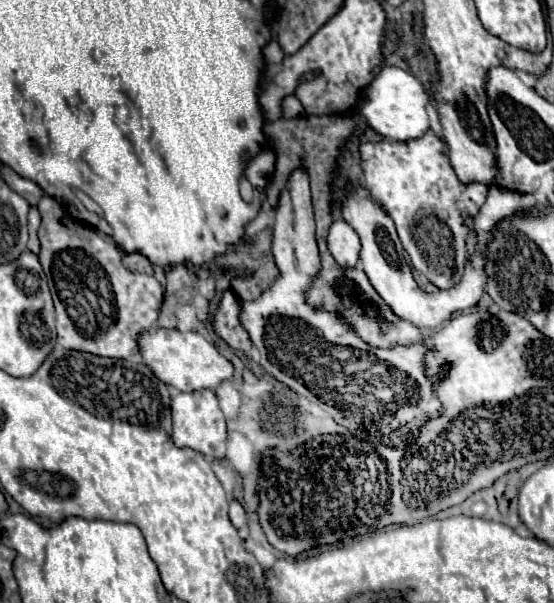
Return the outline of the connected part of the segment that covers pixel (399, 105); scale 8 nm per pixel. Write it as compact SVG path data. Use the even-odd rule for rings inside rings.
M382 66L380 72L372 78L368 88L364 88L364 98L356 106L356 114L360 114L370 128L374 128L380 136L388 140L414 140L420 138L428 130L428 114L424 104L428 102L428 94L424 86L406 70L398 66Z

